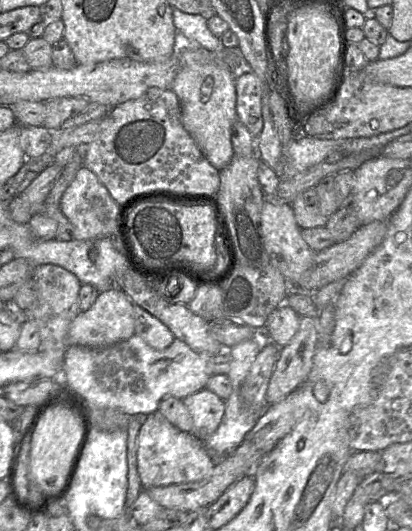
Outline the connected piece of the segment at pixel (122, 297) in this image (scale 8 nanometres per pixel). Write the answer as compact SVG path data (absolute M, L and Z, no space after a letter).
M111 289L98 294L94 304L84 312L79 312L70 324L66 336L66 348L78 345L91 348L102 348L127 340L135 334L133 303L121 289Z

